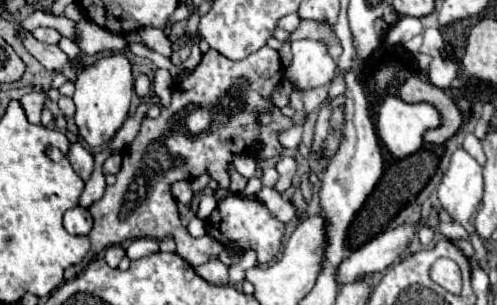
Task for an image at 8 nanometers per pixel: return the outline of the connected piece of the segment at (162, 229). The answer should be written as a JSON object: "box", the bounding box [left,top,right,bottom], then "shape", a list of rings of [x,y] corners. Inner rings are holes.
{"box":[64,46,292,280],"shape":[[[264,46],[258,52],[250,54],[244,60],[228,60],[226,56],[218,54],[216,50],[208,50],[202,56],[202,62],[190,72],[190,76],[182,78],[180,82],[174,84],[172,90],[172,100],[170,106],[160,108],[160,116],[158,118],[144,118],[142,128],[138,132],[138,136],[134,138],[134,142],[128,146],[128,152],[124,152],[124,160],[122,160],[122,168],[116,174],[116,184],[114,186],[106,186],[104,196],[94,202],[90,206],[90,214],[94,218],[94,228],[88,234],[92,246],[90,252],[86,254],[86,258],[76,264],[66,268],[64,278],[72,280],[76,278],[88,262],[96,260],[98,254],[114,244],[120,244],[124,240],[133,240],[126,249],[126,255],[129,259],[138,259],[159,251],[159,243],[155,239],[150,238],[166,238],[172,236],[172,232],[180,226],[180,216],[178,216],[178,208],[174,204],[174,200],[170,200],[170,186],[178,180],[194,180],[200,174],[210,174],[214,180],[218,180],[220,186],[228,188],[230,180],[228,180],[228,172],[226,172],[226,164],[232,162],[232,158],[236,154],[242,152],[250,152],[254,150],[258,158],[270,158],[274,154],[278,154],[282,150],[280,142],[278,142],[278,132],[286,130],[292,126],[292,120],[284,114],[280,114],[280,110],[272,104],[272,90],[274,86],[282,80],[282,62],[276,50]],[[262,110],[272,110],[274,112],[274,120],[268,126],[260,126],[258,124],[258,112]]]}

